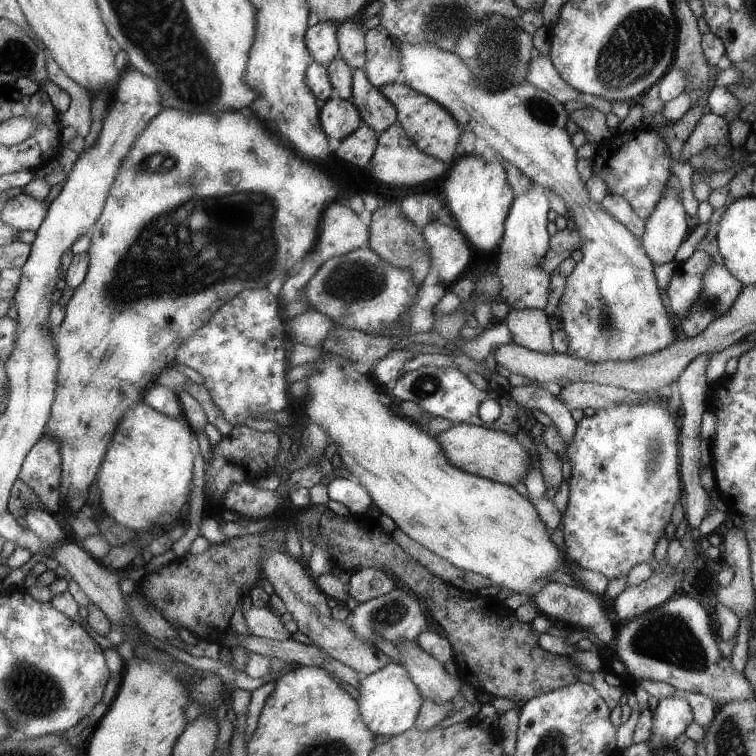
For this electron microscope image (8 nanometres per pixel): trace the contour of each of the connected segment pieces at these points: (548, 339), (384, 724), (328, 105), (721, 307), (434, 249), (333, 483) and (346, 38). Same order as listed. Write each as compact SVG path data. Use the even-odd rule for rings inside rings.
M511 309L502 322L510 331L514 343L544 354L555 353L552 348L552 332L549 316L540 309Z
M395 661L388 663L384 668L361 678L358 690L361 716L376 735L399 735L415 726L424 698L404 665Z
M330 97L322 106L323 131L335 143L346 139L362 123L362 114L349 100Z
M713 260L705 272L698 302L680 321L682 336L691 339L705 331L716 317L721 317L734 304L742 289L743 284L725 266Z
M437 220L423 227L422 232L431 252L432 268L445 286L452 287L470 267L474 250L460 231Z
M331 477L326 492L328 492L330 499L347 506L350 514L356 517L366 515L371 508L371 504L373 504L367 488L360 484L360 481L356 478Z
M350 22L341 23L339 28L340 57L350 68L362 69L367 62L367 44L364 44L364 30L360 24Z

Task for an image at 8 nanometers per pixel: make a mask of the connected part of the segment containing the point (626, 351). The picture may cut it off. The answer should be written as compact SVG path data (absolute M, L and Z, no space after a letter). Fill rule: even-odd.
M400 41L399 57L404 84L443 105L460 123L460 128L485 140L501 154L503 160L519 168L536 186L543 186L564 198L567 210L574 212L575 226L582 237L579 249L583 252L583 259L577 262L572 274L567 276L567 285L559 300L562 328L570 337L566 353L593 363L627 361L652 354L674 343L674 330L664 310L660 290L656 286L651 257L647 255L646 249L642 248L640 240L630 234L628 228L624 228L622 223L616 222L601 206L590 202L588 198L588 190L576 170L576 150L564 128L569 114L566 114L562 103L526 79L509 84L503 89L491 89L475 79L472 68L456 53L443 51L430 43L410 44Z

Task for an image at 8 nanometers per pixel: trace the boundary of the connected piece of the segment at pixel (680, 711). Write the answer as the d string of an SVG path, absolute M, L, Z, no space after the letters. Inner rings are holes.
M668 696L653 704L653 727L648 740L651 751L660 745L674 747L676 738L693 721L693 710L688 701L679 696Z

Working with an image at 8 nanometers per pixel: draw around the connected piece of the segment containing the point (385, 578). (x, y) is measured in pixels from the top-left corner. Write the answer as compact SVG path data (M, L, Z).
M362 569L350 576L347 592L356 602L365 603L398 586L392 574L382 569Z

